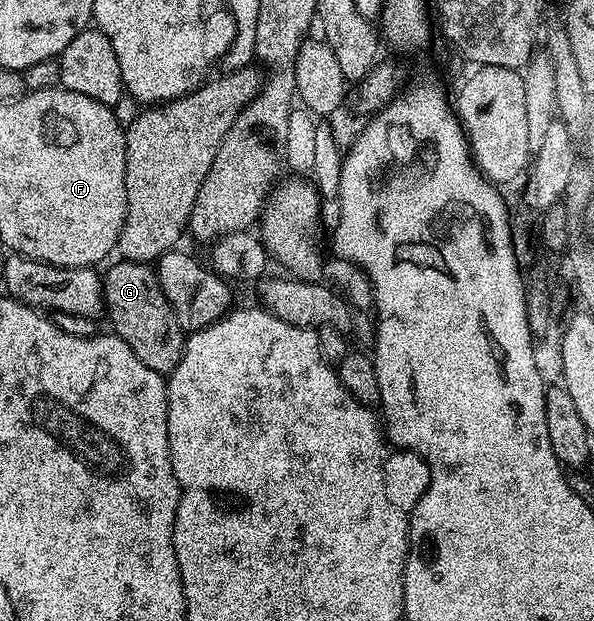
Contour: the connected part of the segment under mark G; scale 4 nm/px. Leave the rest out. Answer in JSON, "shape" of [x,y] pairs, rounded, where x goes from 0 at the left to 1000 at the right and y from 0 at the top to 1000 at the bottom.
{"shape":[[[197,417],[184,435],[175,435],[173,464],[173,504],[178,512],[184,509],[190,522],[189,535],[205,543],[214,559],[221,559],[221,565],[227,565],[227,572],[234,572],[234,578],[254,591],[254,597],[273,604],[291,601],[311,570],[315,536],[305,528],[301,514],[295,514],[295,501],[288,501],[288,488],[281,488],[268,462],[263,438],[236,420]]]}

